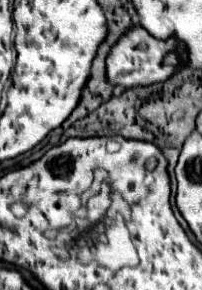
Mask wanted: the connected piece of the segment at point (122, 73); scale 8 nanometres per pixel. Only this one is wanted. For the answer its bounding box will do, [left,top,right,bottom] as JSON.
[108,26,176,88]

